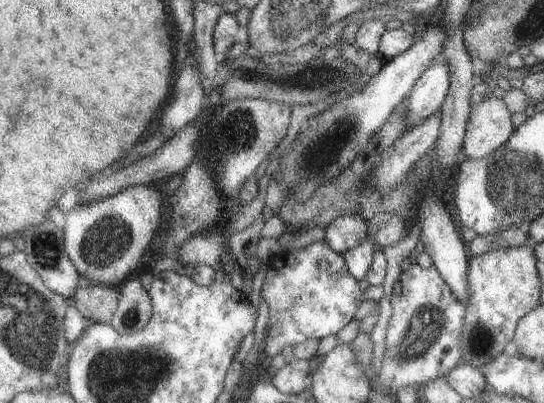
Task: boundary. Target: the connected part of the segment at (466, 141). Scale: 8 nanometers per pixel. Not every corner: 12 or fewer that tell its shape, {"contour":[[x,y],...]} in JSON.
{"contour":[[487,97],[470,108],[462,142],[480,159],[513,134],[504,100]]}

